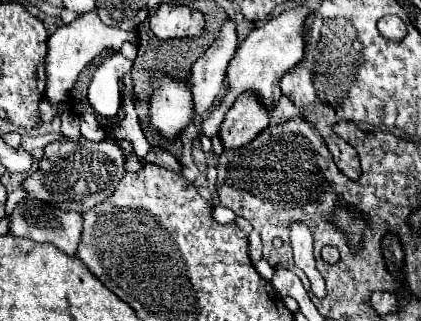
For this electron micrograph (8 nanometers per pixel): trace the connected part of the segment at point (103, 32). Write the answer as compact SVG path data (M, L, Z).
M95 11L85 13L77 17L73 23L65 25L63 29L57 29L49 41L47 41L47 57L45 57L45 75L47 75L47 97L51 101L65 101L69 97L71 87L75 85L81 69L89 65L103 49L111 47L119 51L119 47L129 41L137 43L137 31L135 33L123 33L121 29L107 27Z

